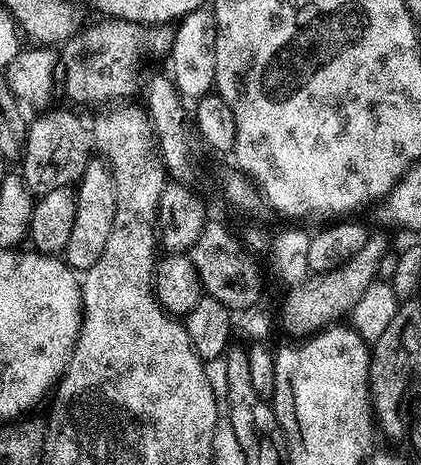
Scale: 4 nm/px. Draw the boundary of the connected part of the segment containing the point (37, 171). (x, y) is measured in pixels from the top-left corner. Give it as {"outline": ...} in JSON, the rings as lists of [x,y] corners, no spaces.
{"outline":[[[42,111],[38,115],[41,117],[28,125],[25,134],[25,155],[19,161],[19,171],[34,194],[76,185],[95,148],[90,129],[75,113],[53,111]]]}

